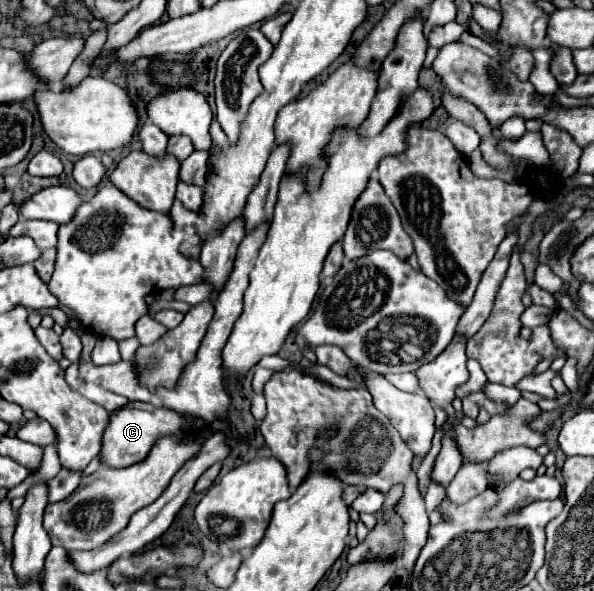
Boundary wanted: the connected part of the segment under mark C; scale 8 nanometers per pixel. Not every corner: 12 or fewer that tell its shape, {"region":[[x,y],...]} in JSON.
{"region":[[129,402],[103,432],[103,464],[141,462],[187,424],[173,410]]}

